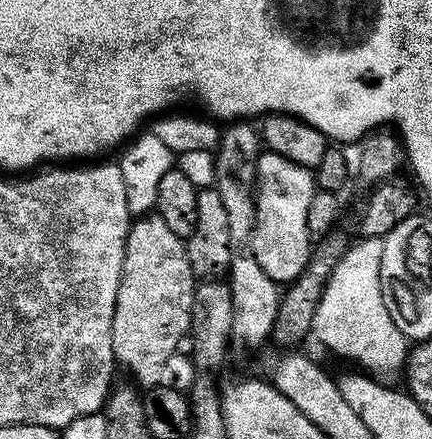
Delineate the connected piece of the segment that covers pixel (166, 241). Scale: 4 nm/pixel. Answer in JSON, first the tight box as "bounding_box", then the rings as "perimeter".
{"bounding_box":[112,213,196,389],"perimeter":[[[157,213],[145,214],[135,218],[130,225],[130,232],[126,238],[124,249],[124,265],[120,285],[116,293],[116,309],[112,317],[112,349],[114,362],[119,368],[127,367],[134,374],[133,382],[139,388],[149,389],[159,386],[163,382],[162,374],[178,347],[182,338],[187,338],[190,331],[190,320],[196,314],[194,305],[194,289],[196,276],[192,265],[188,261],[186,245]]]}

